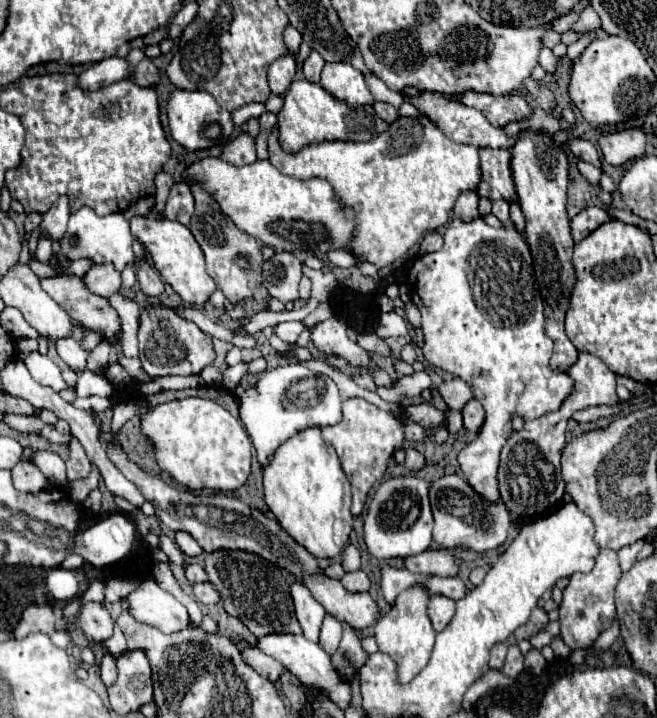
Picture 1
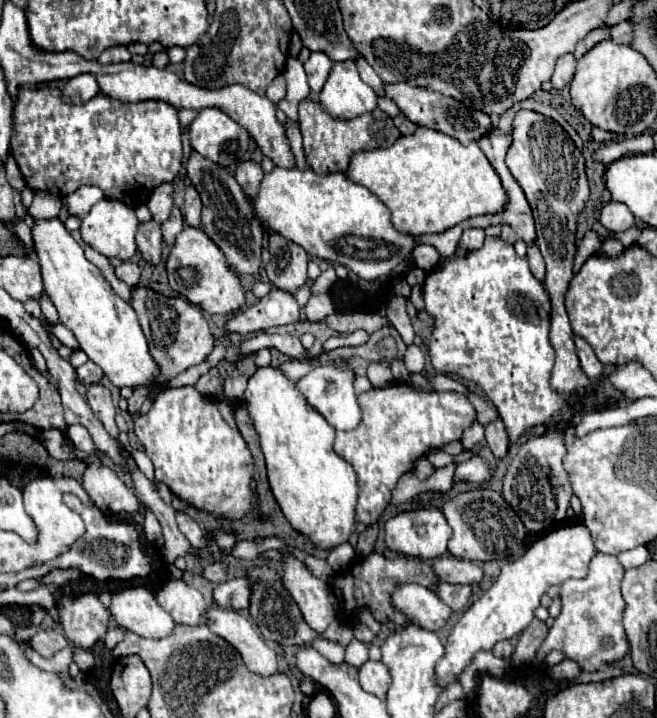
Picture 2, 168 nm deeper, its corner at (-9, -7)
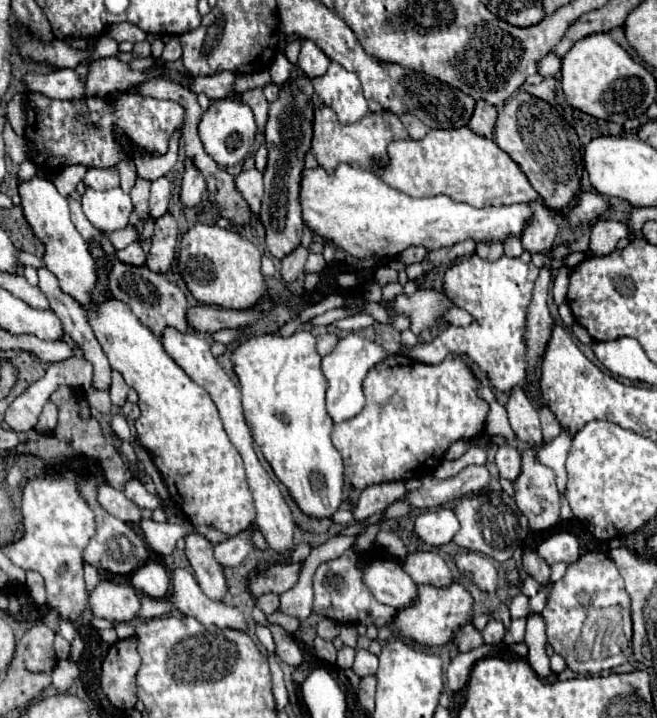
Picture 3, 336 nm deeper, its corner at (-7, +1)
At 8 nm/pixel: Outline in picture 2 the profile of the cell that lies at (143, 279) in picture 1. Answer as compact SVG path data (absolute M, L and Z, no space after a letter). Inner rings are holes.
M149 219L147 223L139 223L139 227L137 227L137 247L139 247L141 255L151 265L159 263L159 259L161 259L161 245L163 245L161 225L155 223L153 219Z

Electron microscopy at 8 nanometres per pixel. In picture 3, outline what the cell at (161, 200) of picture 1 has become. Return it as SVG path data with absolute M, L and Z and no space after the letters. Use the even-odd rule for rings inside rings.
M171 213L155 219L155 233L151 239L151 251L147 255L147 267L155 273L165 273L171 269L177 243L177 221Z

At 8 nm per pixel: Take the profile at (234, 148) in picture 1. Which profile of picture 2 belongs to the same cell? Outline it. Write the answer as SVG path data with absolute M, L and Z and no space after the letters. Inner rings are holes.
M245 161L245 163L241 163L241 165L237 167L235 179L237 179L237 183L241 185L243 193L249 197L249 201L253 201L253 197L255 197L257 191L259 191L261 179L263 179L261 165L255 163L255 161Z

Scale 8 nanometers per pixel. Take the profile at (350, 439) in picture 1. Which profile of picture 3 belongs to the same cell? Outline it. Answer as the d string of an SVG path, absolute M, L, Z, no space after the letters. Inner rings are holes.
M401 353L391 355L367 373L363 381L363 391L367 399L363 411L353 419L337 423L331 433L333 445L341 453L345 463L345 497L351 505L357 505L359 495L367 487L391 481L421 479L421 475L433 473L443 461L443 453L453 441L473 439L483 433L485 417L489 413L489 405L485 401L495 401L493 391L489 387L481 387L481 383L477 383L477 379L473 377L471 369L457 355L447 355L445 361L439 365L425 365Z

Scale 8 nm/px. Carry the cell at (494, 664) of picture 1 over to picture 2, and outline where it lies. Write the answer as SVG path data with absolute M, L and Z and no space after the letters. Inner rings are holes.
M499 641L499 643L495 643L495 647L491 649L491 653L493 653L495 657L501 657L501 659L511 659L511 655L513 655L513 645L511 645L509 641Z

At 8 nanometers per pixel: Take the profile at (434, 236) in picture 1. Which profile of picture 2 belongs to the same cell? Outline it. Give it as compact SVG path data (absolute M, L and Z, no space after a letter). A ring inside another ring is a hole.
M417 245L413 251L415 265L423 271L433 271L439 265L439 253L431 245Z

